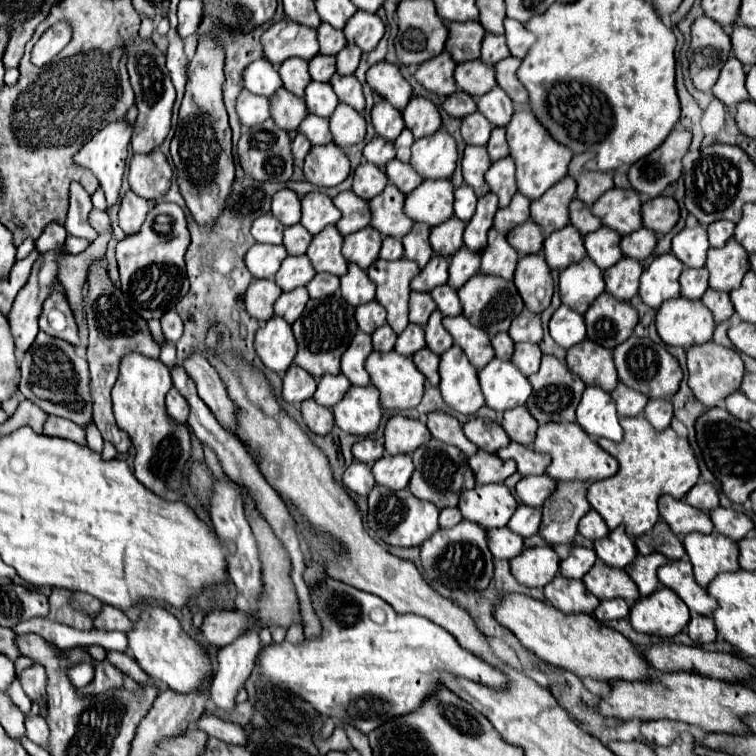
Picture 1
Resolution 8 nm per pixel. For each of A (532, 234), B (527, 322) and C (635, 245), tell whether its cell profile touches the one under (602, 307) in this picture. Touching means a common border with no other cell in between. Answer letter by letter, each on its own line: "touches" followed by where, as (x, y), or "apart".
A: apart
B: apart
C: apart

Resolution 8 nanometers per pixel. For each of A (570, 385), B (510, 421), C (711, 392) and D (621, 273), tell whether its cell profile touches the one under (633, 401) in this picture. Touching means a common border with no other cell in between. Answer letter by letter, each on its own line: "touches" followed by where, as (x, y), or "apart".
A: apart
B: apart
C: apart
D: apart

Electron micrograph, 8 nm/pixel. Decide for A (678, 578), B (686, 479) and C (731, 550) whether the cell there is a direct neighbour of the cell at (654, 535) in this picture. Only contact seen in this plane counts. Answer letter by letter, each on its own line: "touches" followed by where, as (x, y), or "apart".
A: touches (676, 559)
B: touches (648, 531)
C: touches (683, 546)

